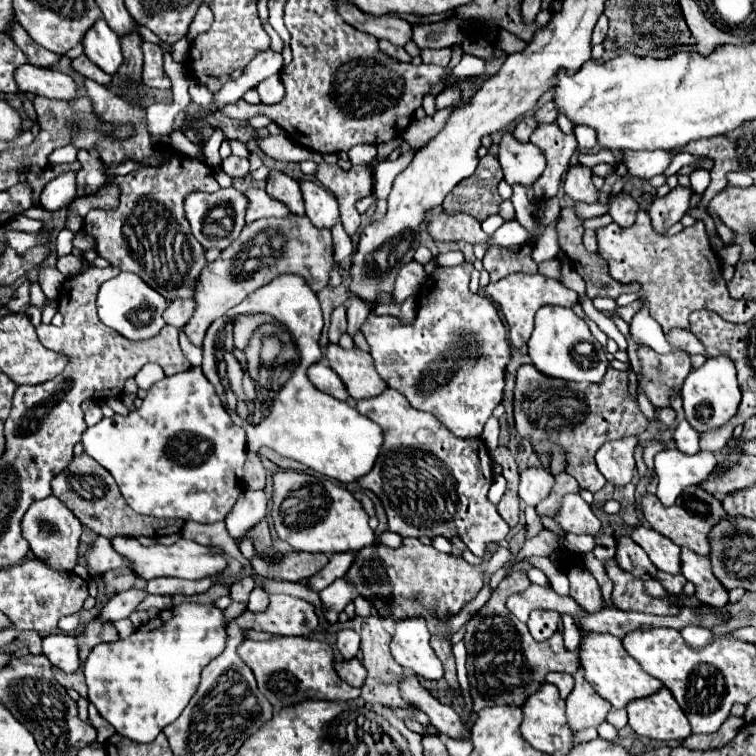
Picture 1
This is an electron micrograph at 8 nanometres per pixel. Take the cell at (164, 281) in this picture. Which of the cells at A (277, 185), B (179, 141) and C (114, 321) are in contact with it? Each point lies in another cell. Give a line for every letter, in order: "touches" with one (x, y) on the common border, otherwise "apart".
A: apart
B: touches (189, 155)
C: touches (146, 283)

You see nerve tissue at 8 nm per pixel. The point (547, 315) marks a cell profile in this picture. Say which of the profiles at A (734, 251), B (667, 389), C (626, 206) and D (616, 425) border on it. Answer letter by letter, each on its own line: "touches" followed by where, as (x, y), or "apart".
A: apart
B: apart
C: apart
D: touches (569, 380)

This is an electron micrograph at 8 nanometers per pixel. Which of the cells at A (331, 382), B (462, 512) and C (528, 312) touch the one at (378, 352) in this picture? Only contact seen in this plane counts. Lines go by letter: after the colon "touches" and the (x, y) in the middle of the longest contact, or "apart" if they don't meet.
A: apart
B: touches (431, 414)
C: touches (501, 316)

